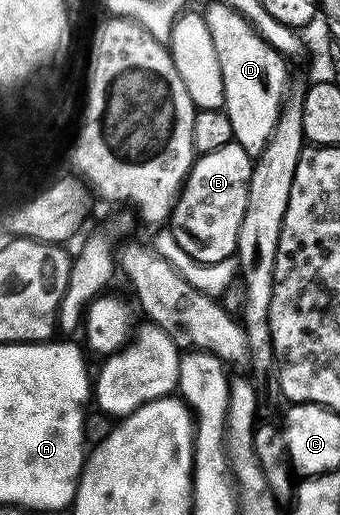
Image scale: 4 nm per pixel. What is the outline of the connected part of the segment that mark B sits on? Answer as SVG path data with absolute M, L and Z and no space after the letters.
M235 140L217 151L195 156L194 166L174 201L168 228L185 253L200 263L220 263L235 256L240 235L240 219L248 205L248 183L255 158Z

